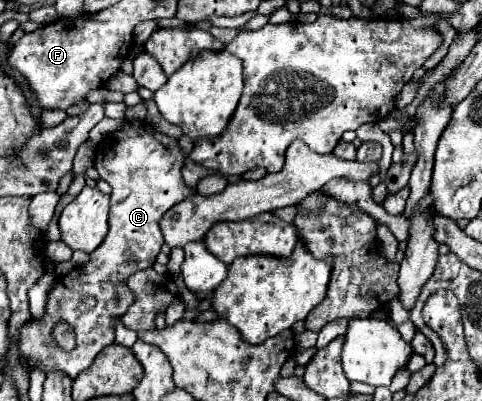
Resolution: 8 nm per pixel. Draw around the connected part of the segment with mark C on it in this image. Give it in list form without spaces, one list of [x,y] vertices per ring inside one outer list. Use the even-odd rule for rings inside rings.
[[[125,122],[119,132],[105,136],[95,150],[95,170],[101,180],[111,186],[111,210],[109,210],[109,234],[103,244],[89,254],[89,262],[73,268],[67,276],[59,278],[49,294],[47,312],[41,322],[31,320],[23,328],[19,350],[29,366],[41,366],[45,372],[59,368],[75,378],[89,368],[95,356],[113,342],[113,318],[127,312],[133,296],[127,288],[127,278],[137,270],[153,266],[155,256],[163,244],[159,228],[161,216],[185,200],[193,192],[181,178],[185,152],[177,138],[157,132],[147,122]],[[65,320],[77,334],[77,346],[71,352],[63,352],[53,342],[51,330],[55,322]]]

